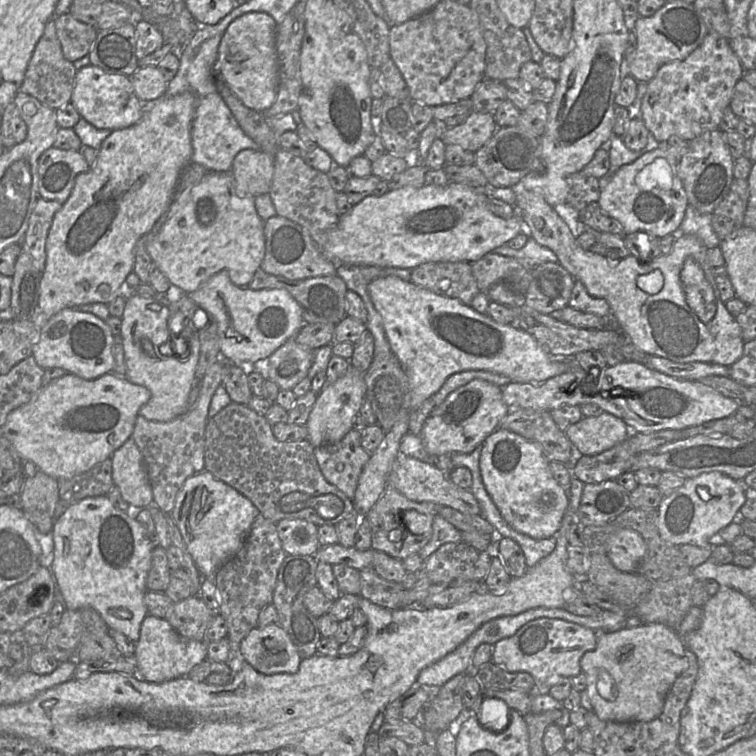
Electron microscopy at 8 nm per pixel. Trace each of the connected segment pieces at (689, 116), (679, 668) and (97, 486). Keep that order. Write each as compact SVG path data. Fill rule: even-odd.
M708 32L700 46L686 58L666 63L658 69L656 75L648 81L647 90L636 114L658 142L666 142L672 136L689 142L706 131L719 128L723 113L730 105L734 87L744 71L738 56L730 48L728 39Z
M643 623L604 634L592 651L581 658L582 672L587 677L587 692L592 711L603 721L650 722L663 711L666 697L676 679L686 671L685 645L677 631L660 623Z
M111 457L69 479L58 479L59 498L71 505L87 497L107 495L114 486Z

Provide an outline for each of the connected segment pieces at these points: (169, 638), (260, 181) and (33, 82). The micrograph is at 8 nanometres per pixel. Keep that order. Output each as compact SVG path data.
M147 614L142 621L139 640L135 643L136 674L143 680L162 683L186 676L207 658L206 641L190 640L179 635L166 619Z
M244 149L234 158L230 172L240 193L257 197L270 192L275 157L261 151Z
M55 17L51 18L46 23L44 32L33 51L19 92L31 95L41 103L57 110L71 101L77 71L74 64L63 55L56 33Z

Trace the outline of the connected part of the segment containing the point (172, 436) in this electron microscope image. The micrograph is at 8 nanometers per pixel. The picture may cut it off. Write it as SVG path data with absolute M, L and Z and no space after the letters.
M224 360L212 364L201 380L199 396L193 409L168 422L155 422L138 415L132 438L140 450L152 487L153 505L170 515L178 491L185 480L204 471L205 428L211 399L222 381Z

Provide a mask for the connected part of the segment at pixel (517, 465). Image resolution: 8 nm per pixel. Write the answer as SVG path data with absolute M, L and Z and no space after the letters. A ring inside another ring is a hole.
M497 428L481 445L483 484L504 520L516 531L535 539L556 535L569 507L567 491L555 480L542 446L503 428Z

